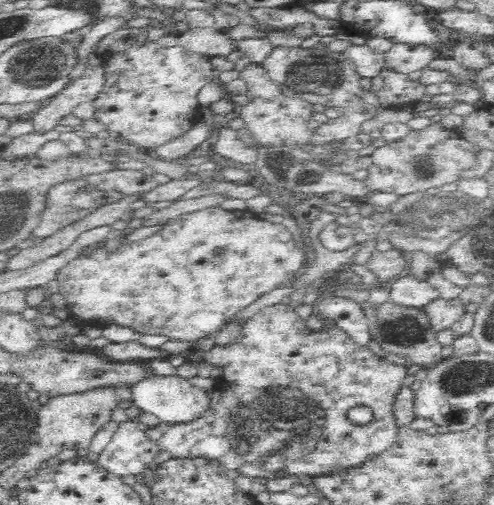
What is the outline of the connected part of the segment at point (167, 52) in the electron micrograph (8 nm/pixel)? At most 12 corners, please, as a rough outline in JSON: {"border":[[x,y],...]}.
{"border":[[158,41],[103,58],[97,118],[155,148],[206,117],[209,56]]}

